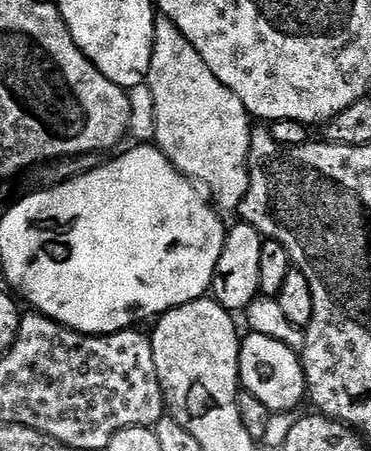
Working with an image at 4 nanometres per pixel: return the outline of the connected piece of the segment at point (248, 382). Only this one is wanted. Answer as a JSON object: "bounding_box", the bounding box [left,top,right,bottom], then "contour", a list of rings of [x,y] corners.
{"bounding_box":[239,333,308,414],"contour":[[[248,333],[242,339],[239,347],[239,381],[246,393],[257,396],[257,400],[261,400],[261,404],[265,404],[267,410],[277,414],[297,411],[298,406],[308,397],[307,377],[303,374],[300,355],[285,344],[281,344],[281,340],[273,340],[273,336]]]}

